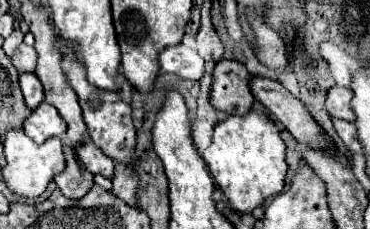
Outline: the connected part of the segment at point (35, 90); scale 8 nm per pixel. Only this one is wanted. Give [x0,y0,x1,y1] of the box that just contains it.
[20,73,44,109]

